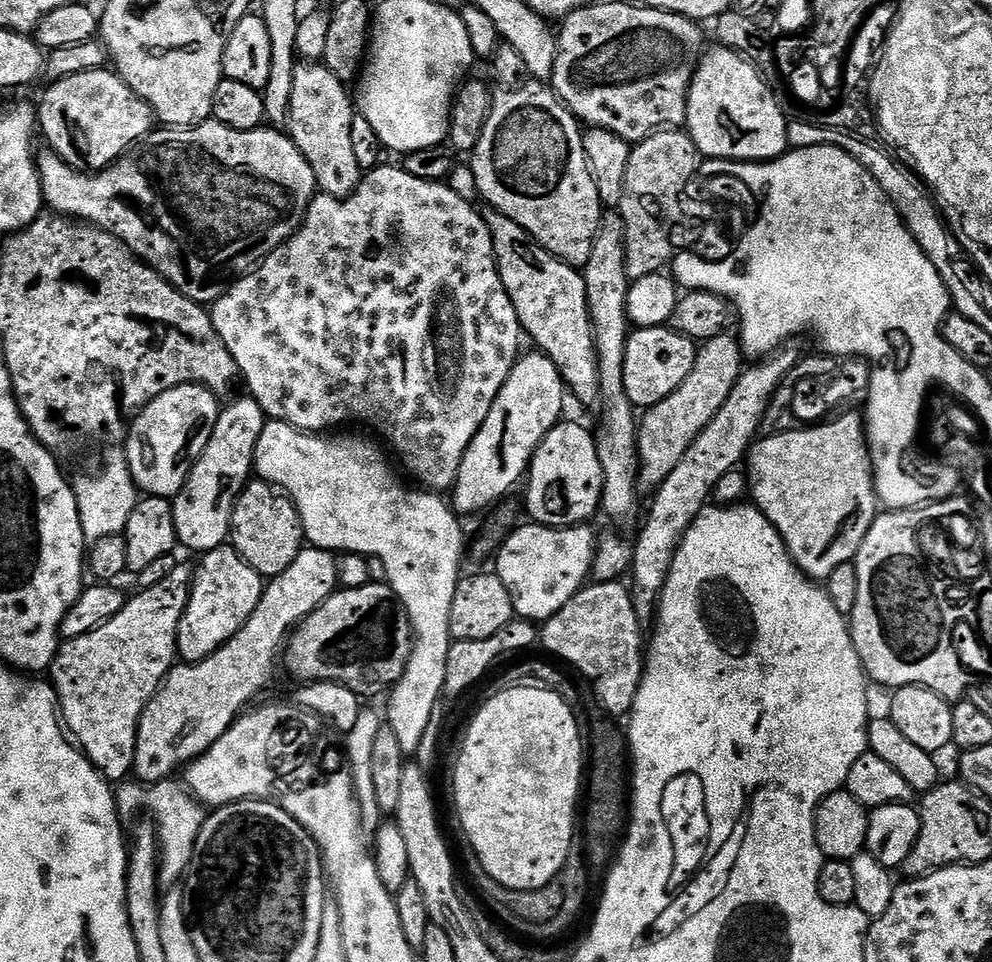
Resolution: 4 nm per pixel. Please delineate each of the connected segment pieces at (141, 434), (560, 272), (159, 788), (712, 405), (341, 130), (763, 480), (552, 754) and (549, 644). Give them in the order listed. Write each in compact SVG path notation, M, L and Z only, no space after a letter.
M183 384L158 394L131 417L128 445L122 452L137 489L149 496L174 497L180 493L196 459L206 450L220 417L221 401L200 384Z
M485 207L482 215L490 230L500 281L506 294L510 294L510 302L514 302L521 329L526 333L527 339L529 336L536 343L533 345L554 362L567 391L576 395L577 402L595 405L600 398L599 362L596 360L595 339L587 310L586 282L583 275L571 264L563 264L557 256L551 256L544 247L529 237L526 230L522 230L522 226L518 226L518 222L506 218L506 214L497 212L495 208Z
M172 778L160 780L146 789L137 781L127 780L115 789L116 808L123 821L135 819L143 807L149 810L148 814L155 820L160 837L160 881L166 886L176 881L179 883L187 873L206 815L203 805L179 781L174 781Z
M735 335L710 338L697 347L694 370L690 370L686 382L682 382L682 386L678 386L670 398L658 402L639 417L636 450L639 456L638 484L641 489L655 490L662 482L666 482L670 470L682 462L682 454L690 450L694 438L698 438L710 418L722 410L722 402L730 398L730 390L734 390L745 367L746 357Z
M300 62L296 65L294 88L290 90L287 135L310 162L316 187L323 195L346 197L359 186L362 169L354 158L350 142L350 122L354 115L354 100L346 89L345 81L328 69L323 62Z
M856 412L831 420L757 439L746 457L751 503L778 530L792 561L813 582L826 582L838 566L855 561L878 515L865 421Z
M508 686L505 692L492 696L476 712L476 717L468 724L468 733L464 736L464 749L456 760L456 773L452 776L452 792L456 795L456 812L460 815L460 824L464 827L464 836L470 847L476 851L479 867L494 878L496 884L510 888L513 892L538 890L550 883L560 873L568 860L568 853L573 851L572 831L577 831L576 799L582 796L582 777L586 772L586 744L580 741L580 724L576 721L573 705L567 704L561 696L543 686Z
M615 580L592 582L580 589L542 624L542 644L548 652L577 668L592 683L605 713L612 718L627 717L638 694L640 680L644 677L646 644L640 641L642 625L636 617L636 602L623 583Z

